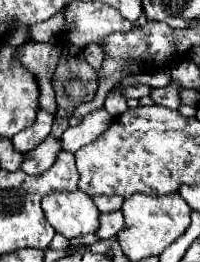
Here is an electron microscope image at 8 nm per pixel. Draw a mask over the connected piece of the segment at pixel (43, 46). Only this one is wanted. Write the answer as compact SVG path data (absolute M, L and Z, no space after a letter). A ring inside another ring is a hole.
M28 41L20 47L16 47L16 59L22 63L24 69L28 69L36 77L36 85L40 91L40 107L48 113L56 113L56 101L54 101L54 89L50 83L50 77L56 71L60 57L58 43L34 43Z

